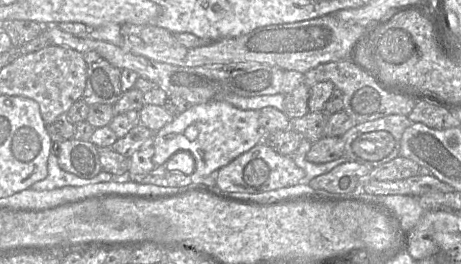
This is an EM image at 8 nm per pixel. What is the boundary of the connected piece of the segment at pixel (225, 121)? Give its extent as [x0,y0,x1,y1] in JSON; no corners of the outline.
[152,100,265,184]

